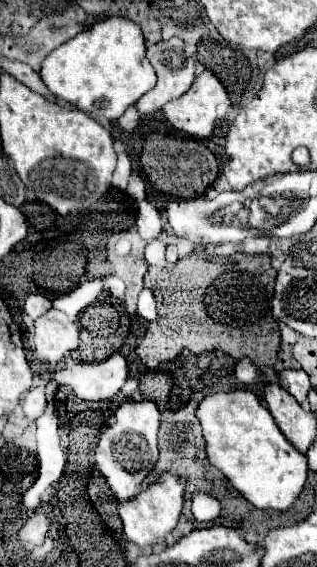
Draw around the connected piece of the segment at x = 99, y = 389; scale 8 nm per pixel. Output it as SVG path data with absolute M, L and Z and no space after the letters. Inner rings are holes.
M111 354L99 364L77 364L54 375L60 385L69 386L83 400L111 400L127 382L129 368L121 354Z

